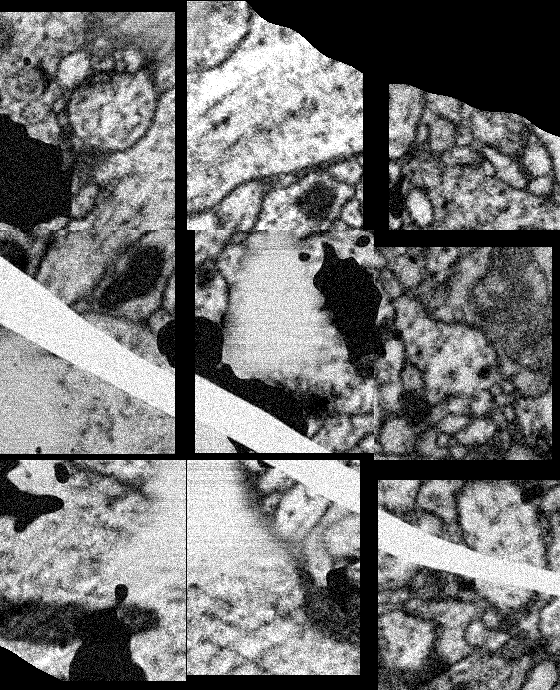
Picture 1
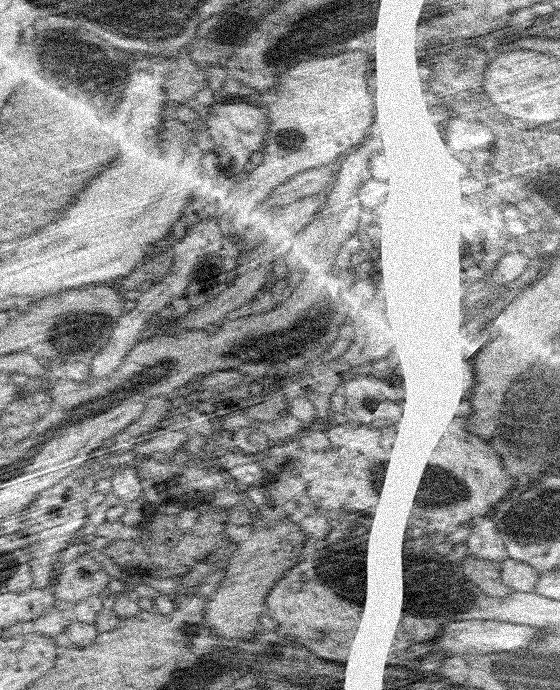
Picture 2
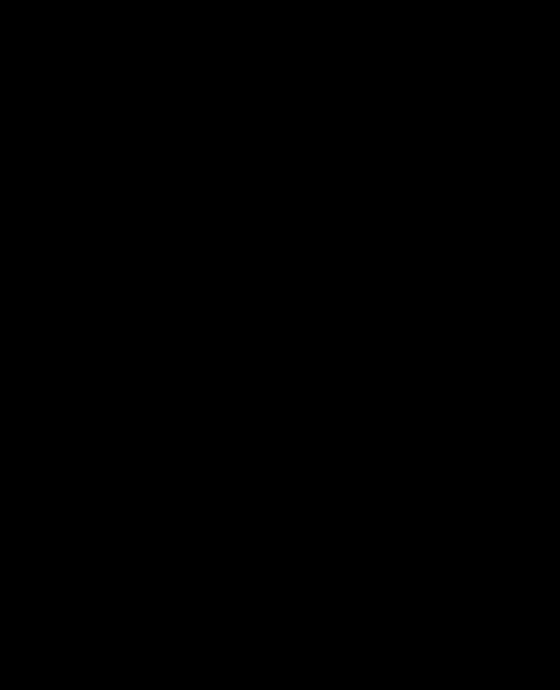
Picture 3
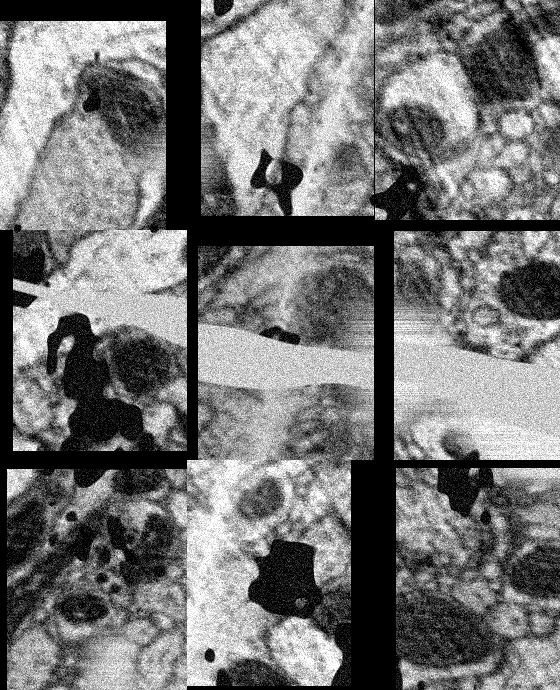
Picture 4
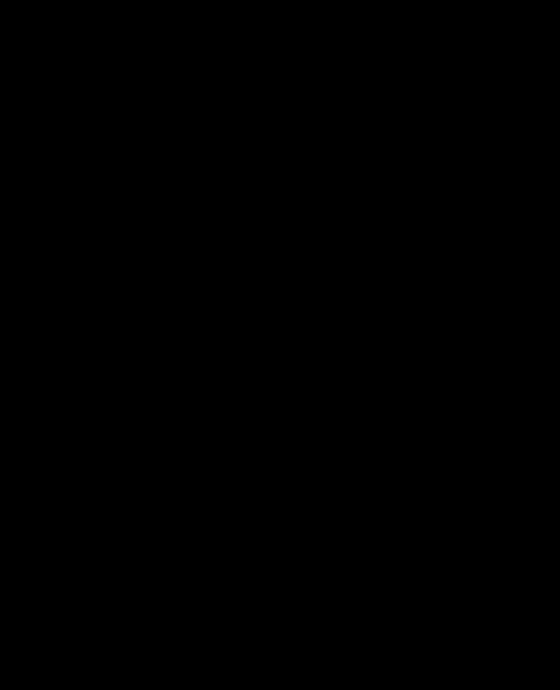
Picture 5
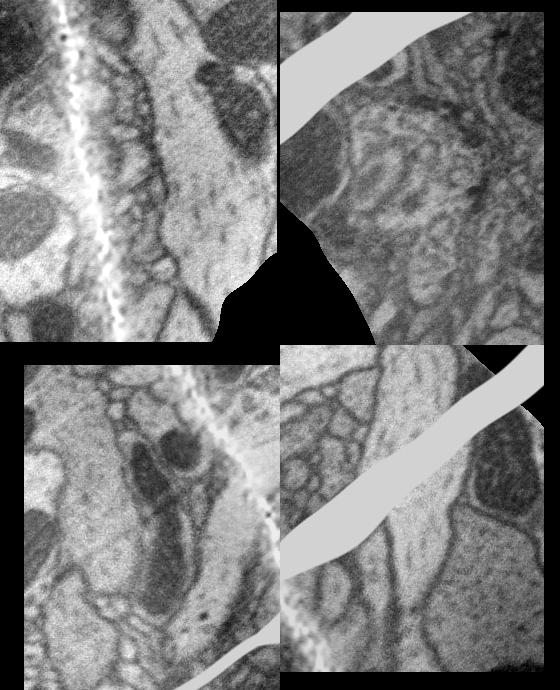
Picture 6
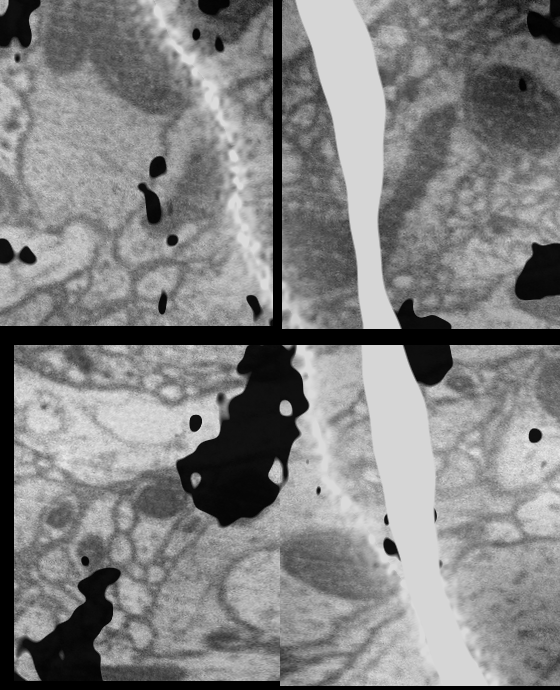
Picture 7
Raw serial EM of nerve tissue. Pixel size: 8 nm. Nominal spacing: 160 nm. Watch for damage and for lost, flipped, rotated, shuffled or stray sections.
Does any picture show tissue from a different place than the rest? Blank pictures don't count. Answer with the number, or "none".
1

